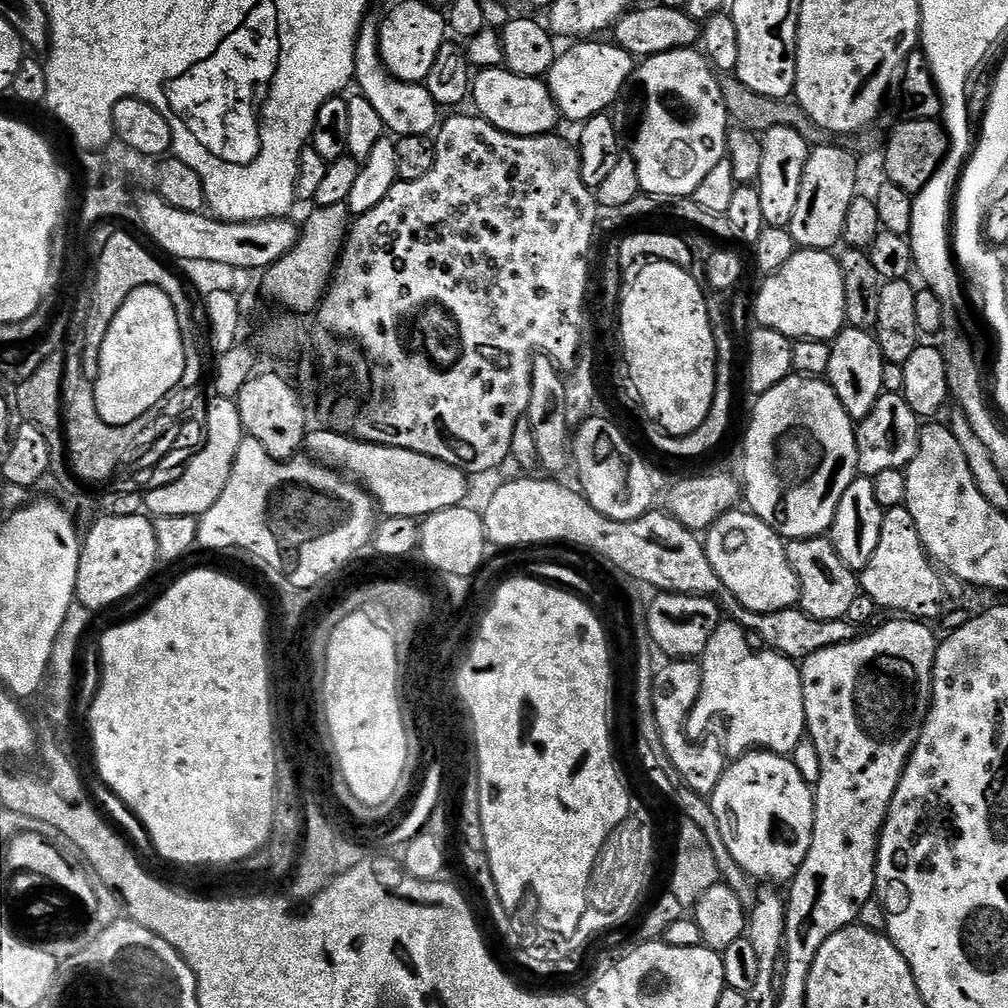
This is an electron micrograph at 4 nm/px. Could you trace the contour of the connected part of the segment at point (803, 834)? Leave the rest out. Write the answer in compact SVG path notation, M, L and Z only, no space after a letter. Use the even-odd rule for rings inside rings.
M753 750L747 752L745 756L733 759L731 763L725 767L718 786L712 791L710 803L714 810L714 818L718 818L718 830L722 830L722 842L726 844L726 850L730 852L730 858L738 864L745 875L753 881L764 880L760 882L771 882L776 886L780 886L783 880L784 883L790 882L796 877L798 870L802 866L802 862L806 862L806 854L810 850L810 842L814 834L814 806L816 805L816 797L814 795L813 785L806 783L802 778L802 774L798 774L798 766L794 766L794 762L787 755L778 752Z

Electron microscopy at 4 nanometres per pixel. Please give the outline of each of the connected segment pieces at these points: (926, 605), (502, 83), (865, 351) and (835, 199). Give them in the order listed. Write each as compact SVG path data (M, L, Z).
M908 507L887 509L882 518L882 530L878 530L878 546L874 550L874 558L870 558L870 562L858 574L861 593L869 596L877 609L889 608L896 612L892 614L915 618L921 622L939 621L946 611L944 584L939 575L941 573L924 551L924 544Z
M503 66L481 68L471 77L470 104L476 107L473 108L475 115L515 136L547 136L557 131L556 123L562 120L560 109L543 79L519 76Z
M844 327L836 339L831 341L831 345L826 379L850 419L854 422L862 421L866 414L870 414L874 402L884 392L884 355L880 353L875 335L863 328Z
M816 146L808 154L802 174L802 188L798 190L798 206L794 206L794 218L790 218L787 227L800 250L813 248L827 252L835 249L844 239L842 226L846 226L846 210L850 210L850 202L856 197L854 180L857 157L844 148L832 147Z

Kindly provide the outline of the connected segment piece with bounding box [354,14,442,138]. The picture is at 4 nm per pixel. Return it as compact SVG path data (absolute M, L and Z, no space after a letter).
M375 15L364 17L364 23L360 25L360 33L356 39L356 53L354 54L354 84L359 95L374 106L378 118L382 118L385 129L393 137L402 136L427 136L431 137L437 131L441 123L441 109L437 107L430 92L419 84L407 84L396 80L388 73L384 63L380 60L380 20Z

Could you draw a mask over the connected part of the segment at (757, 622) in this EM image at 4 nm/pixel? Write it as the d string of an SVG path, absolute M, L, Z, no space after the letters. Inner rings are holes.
M799 606L783 608L773 612L751 612L749 608L733 607L731 619L739 624L745 632L761 640L765 649L777 652L788 660L802 662L818 650L850 642L854 638L854 625L846 618L842 620L819 620L810 618ZM756 635L756 636L755 636Z

